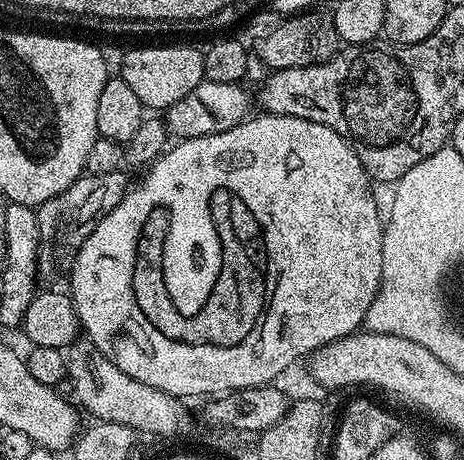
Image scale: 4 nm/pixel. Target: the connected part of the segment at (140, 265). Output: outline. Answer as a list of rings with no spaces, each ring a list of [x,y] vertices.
[[[265,112],[259,113],[259,115],[259,118],[254,118],[255,116],[247,117],[245,122],[241,122],[239,126],[228,132],[175,141],[143,173],[147,174],[135,186],[133,183],[127,189],[121,200],[116,204],[116,208],[112,208],[112,212],[108,212],[99,220],[94,231],[83,240],[81,246],[77,247],[72,258],[74,267],[70,270],[68,293],[78,314],[81,333],[96,347],[99,354],[103,354],[109,362],[116,364],[116,368],[120,368],[120,372],[128,372],[128,376],[132,376],[152,388],[160,388],[160,392],[172,394],[175,398],[191,400],[190,398],[198,398],[201,394],[219,396],[229,394],[233,390],[271,385],[270,375],[278,374],[278,370],[281,370],[282,366],[286,366],[286,362],[290,362],[290,358],[294,360],[303,359],[319,350],[321,346],[327,346],[336,340],[347,338],[349,334],[355,333],[354,323],[363,325],[364,315],[362,311],[366,309],[366,303],[370,301],[370,295],[374,292],[374,285],[378,279],[378,222],[375,218],[373,202],[370,200],[370,193],[366,187],[366,180],[362,175],[362,169],[358,166],[358,162],[355,162],[356,152],[352,152],[350,145],[336,132],[332,132],[332,128],[324,128],[324,124],[316,124],[312,120],[300,120],[296,116],[276,116]]]

